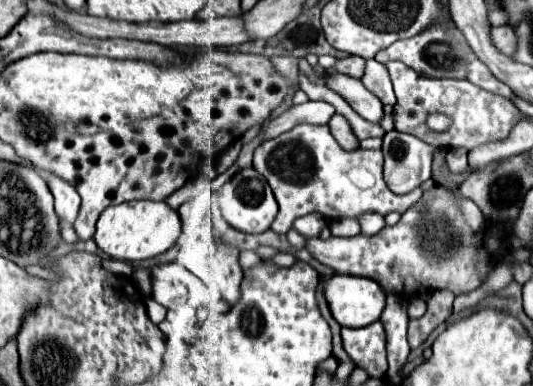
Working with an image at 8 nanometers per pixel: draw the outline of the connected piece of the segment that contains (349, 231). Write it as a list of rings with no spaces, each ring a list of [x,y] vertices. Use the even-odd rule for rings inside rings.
[[[339,219],[339,221],[333,221],[329,229],[331,229],[331,235],[335,237],[353,237],[359,233],[359,223],[357,219]]]

